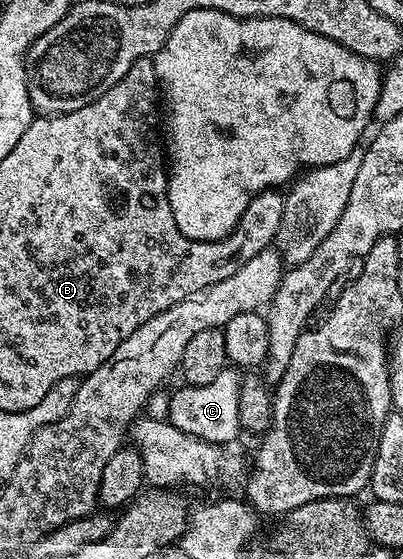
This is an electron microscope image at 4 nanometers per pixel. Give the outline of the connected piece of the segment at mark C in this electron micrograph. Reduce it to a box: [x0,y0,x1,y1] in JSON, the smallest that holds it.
[166,368,241,446]

